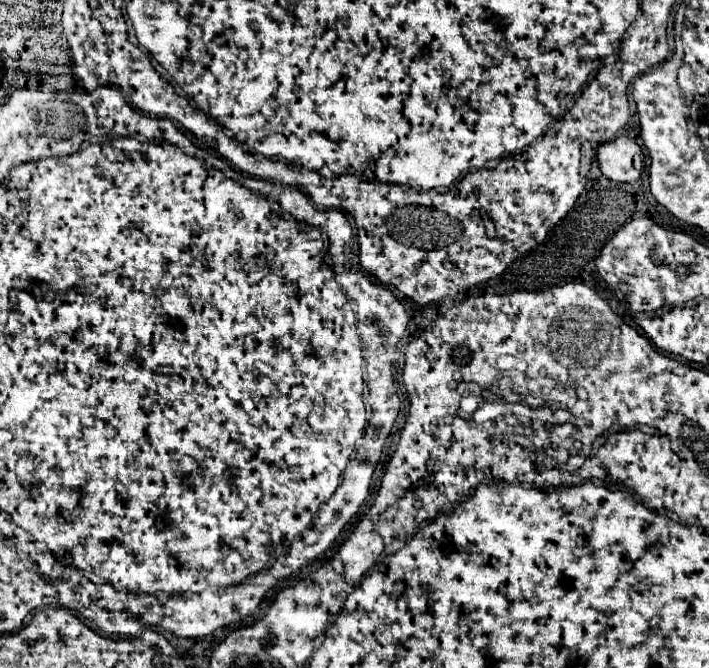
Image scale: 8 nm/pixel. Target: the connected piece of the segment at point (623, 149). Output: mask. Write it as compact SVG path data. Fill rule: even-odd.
M617 137L615 141L599 145L597 163L601 173L615 183L633 183L645 169L643 153L629 137Z

